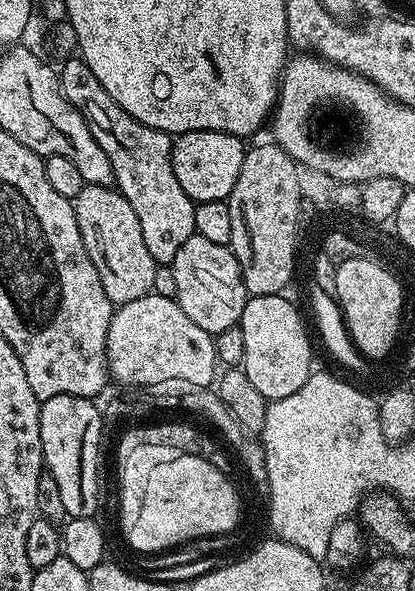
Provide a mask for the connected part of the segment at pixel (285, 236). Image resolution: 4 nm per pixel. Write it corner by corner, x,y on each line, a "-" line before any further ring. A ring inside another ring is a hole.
274,141
260,147
248,146
243,153
241,173
237,173
237,185
225,202
229,205
229,218
233,229
230,241
231,252
237,257
245,281
248,296
270,295
275,288
282,287
291,269
291,242
295,231
296,202
301,199
298,185
298,165
295,160

